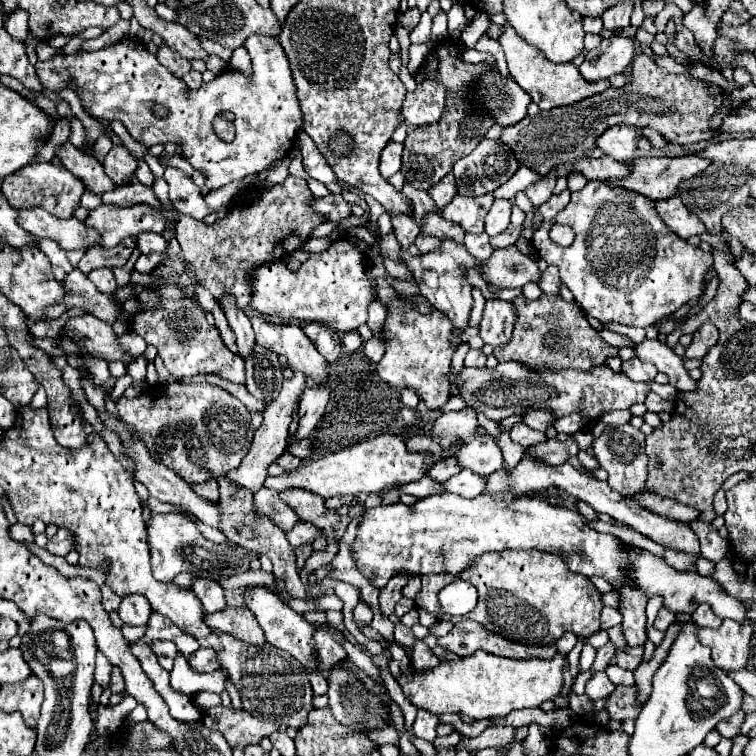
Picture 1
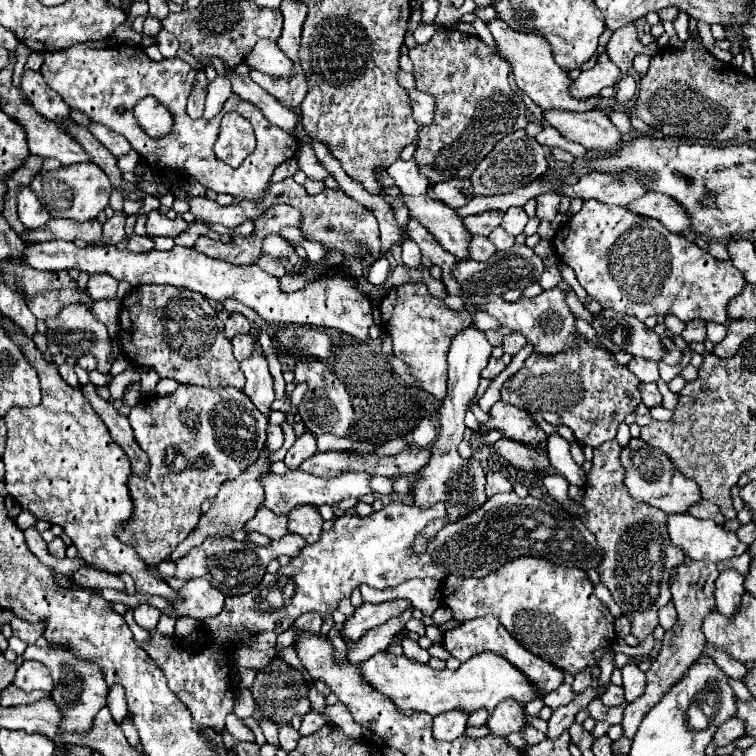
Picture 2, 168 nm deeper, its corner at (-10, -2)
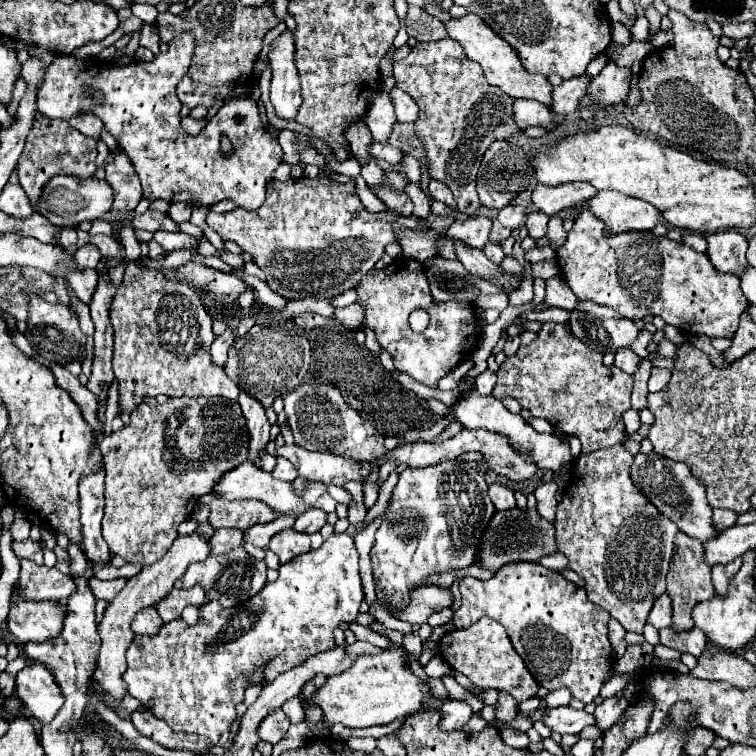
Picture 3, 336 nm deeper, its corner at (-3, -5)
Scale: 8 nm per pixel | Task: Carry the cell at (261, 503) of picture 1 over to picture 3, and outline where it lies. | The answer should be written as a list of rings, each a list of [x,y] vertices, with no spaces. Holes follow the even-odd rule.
[[[219,529],[215,531],[215,535],[211,537],[211,555],[225,555],[229,553],[231,549],[239,547],[241,545],[241,537],[243,533],[237,531],[237,529]]]

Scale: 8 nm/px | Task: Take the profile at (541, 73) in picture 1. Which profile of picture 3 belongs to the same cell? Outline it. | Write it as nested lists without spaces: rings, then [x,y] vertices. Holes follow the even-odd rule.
[[[467,13],[459,19],[449,19],[445,23],[445,27],[449,31],[449,37],[455,39],[457,43],[461,43],[465,55],[483,67],[489,85],[499,87],[503,93],[507,93],[513,99],[535,99],[547,107],[551,105],[551,89],[553,89],[551,83],[543,75],[533,75],[529,71],[525,71],[525,67],[521,65],[513,47],[509,47],[507,41],[503,41],[491,27],[487,27],[485,21],[481,21],[481,17]]]

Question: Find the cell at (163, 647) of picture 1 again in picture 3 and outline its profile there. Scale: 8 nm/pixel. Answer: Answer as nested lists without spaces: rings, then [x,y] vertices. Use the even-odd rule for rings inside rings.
[[[91,579],[89,587],[93,591],[93,595],[97,599],[105,599],[105,601],[113,601],[113,597],[117,597],[117,593],[125,587],[125,579],[113,579],[113,581],[101,581],[101,579]]]

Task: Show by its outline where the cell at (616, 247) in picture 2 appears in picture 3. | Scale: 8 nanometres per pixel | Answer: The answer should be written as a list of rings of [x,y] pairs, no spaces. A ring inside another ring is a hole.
[[[583,211],[573,229],[567,235],[565,245],[557,251],[557,263],[567,279],[567,285],[581,301],[595,301],[615,309],[619,315],[629,319],[643,319],[645,315],[659,315],[665,323],[679,327],[685,333],[713,337],[733,337],[739,325],[739,315],[745,311],[749,301],[741,293],[739,277],[731,273],[719,273],[713,269],[705,253],[697,253],[685,243],[671,241],[667,237],[657,237],[651,231],[621,233],[615,237],[603,237],[603,223],[593,217],[593,213]]]

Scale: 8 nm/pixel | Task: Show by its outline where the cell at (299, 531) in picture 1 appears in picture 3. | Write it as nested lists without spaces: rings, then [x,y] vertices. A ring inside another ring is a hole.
[[[237,547],[227,555],[209,555],[205,561],[189,565],[189,569],[183,577],[183,587],[191,589],[191,587],[199,585],[199,587],[203,587],[207,599],[219,601],[221,607],[229,609],[239,603],[249,601],[249,597],[255,597],[267,583],[265,573],[267,573],[265,561],[255,561],[247,555],[247,551],[243,547]]]

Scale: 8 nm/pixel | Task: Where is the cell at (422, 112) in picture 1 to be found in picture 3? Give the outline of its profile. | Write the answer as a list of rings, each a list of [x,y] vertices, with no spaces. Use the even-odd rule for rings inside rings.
[[[391,89],[389,93],[391,97],[391,103],[395,107],[395,115],[397,115],[397,121],[399,123],[415,123],[417,121],[417,113],[419,113],[419,107],[417,103],[413,101],[413,97],[405,95],[405,91],[401,89]]]

